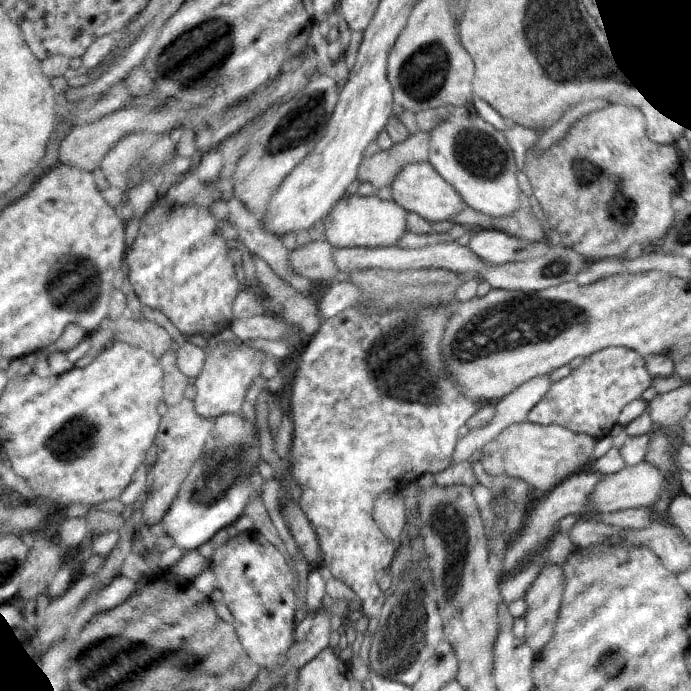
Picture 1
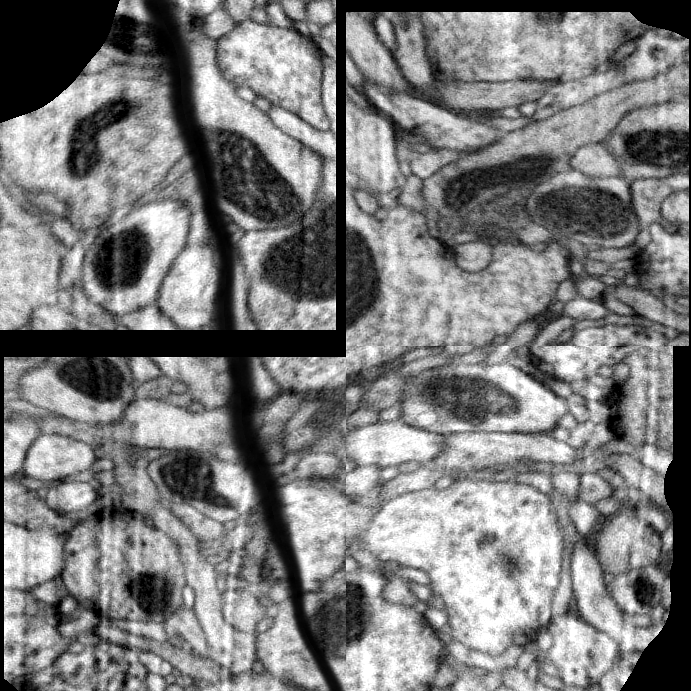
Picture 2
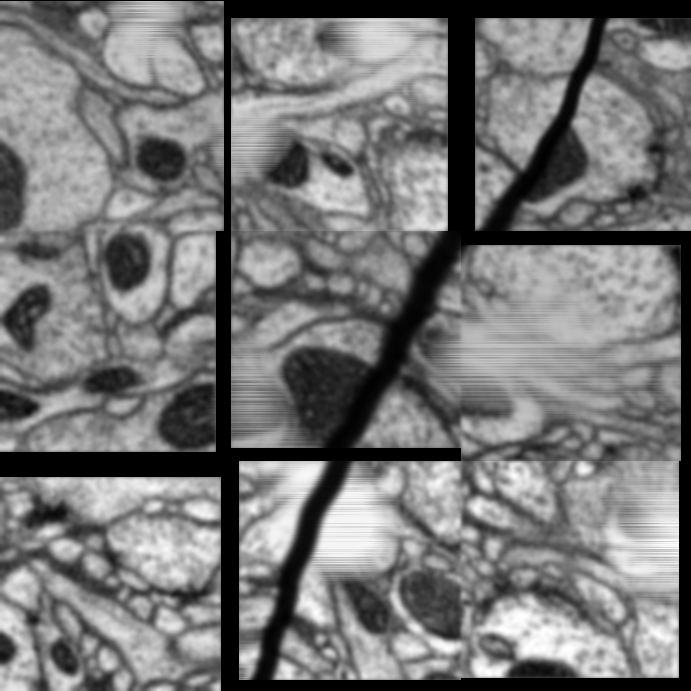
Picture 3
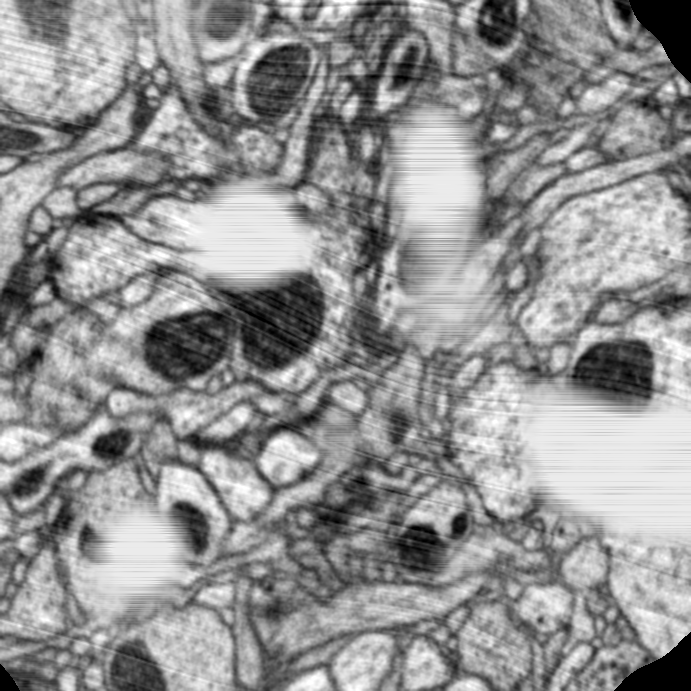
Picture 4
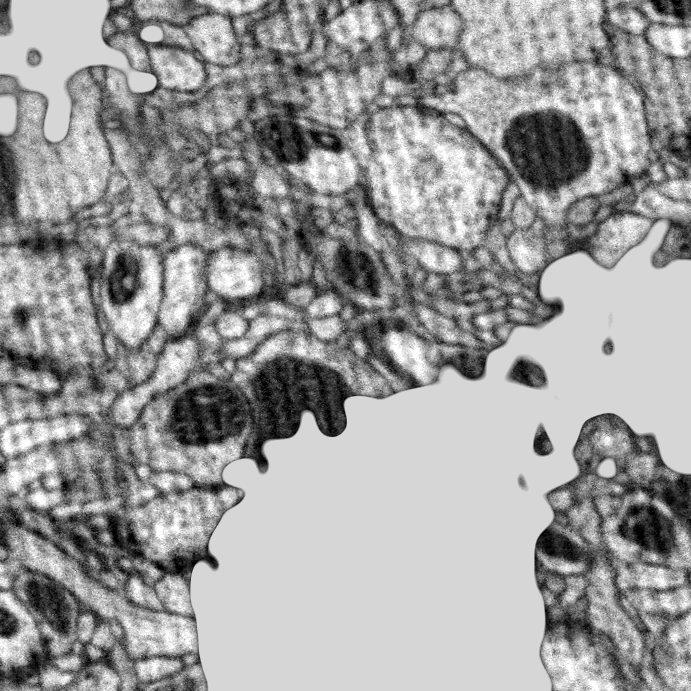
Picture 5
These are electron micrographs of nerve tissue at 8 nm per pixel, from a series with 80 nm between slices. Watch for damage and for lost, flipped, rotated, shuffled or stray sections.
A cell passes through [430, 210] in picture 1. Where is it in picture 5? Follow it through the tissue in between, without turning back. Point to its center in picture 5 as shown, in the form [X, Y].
[184, 281]

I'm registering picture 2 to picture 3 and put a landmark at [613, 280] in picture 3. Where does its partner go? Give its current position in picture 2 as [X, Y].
[495, 571]

